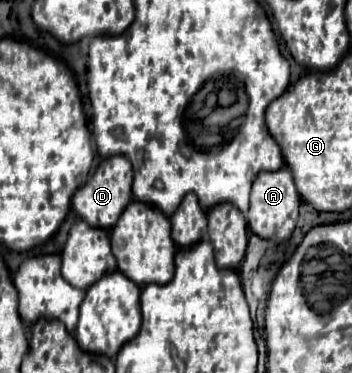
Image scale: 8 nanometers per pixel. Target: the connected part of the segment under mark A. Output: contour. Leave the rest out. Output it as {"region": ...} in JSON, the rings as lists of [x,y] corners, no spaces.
{"region":[[[287,166],[275,172],[259,172],[251,186],[251,206],[247,210],[247,222],[251,232],[261,238],[287,240],[293,234],[293,228],[297,224],[299,204],[301,204],[301,198],[293,184],[293,174]]]}

